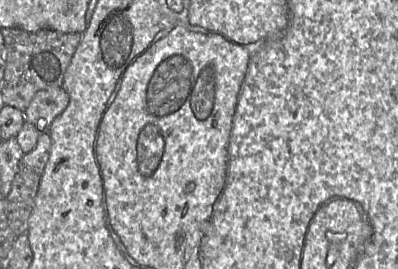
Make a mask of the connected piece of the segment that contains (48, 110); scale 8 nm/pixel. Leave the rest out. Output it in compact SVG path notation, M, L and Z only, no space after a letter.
M63 87L38 91L24 112L27 122L33 124L40 133L47 133L54 119L60 115L69 104L69 95Z

